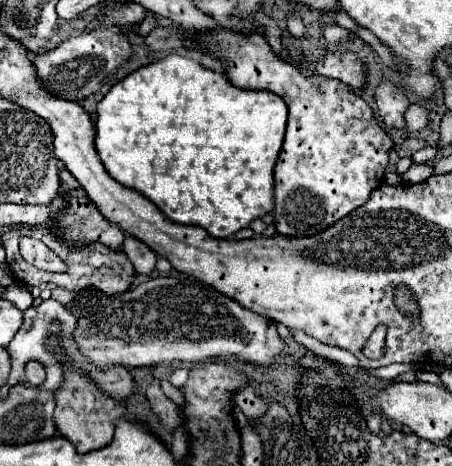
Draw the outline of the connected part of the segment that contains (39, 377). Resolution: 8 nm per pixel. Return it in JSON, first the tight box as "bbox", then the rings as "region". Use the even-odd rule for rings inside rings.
{"bbox":[25,361,45,387],"region":[[[29,361],[25,365],[25,375],[27,375],[27,379],[29,379],[31,385],[39,387],[39,385],[45,383],[45,365],[39,363],[39,361]]]}

